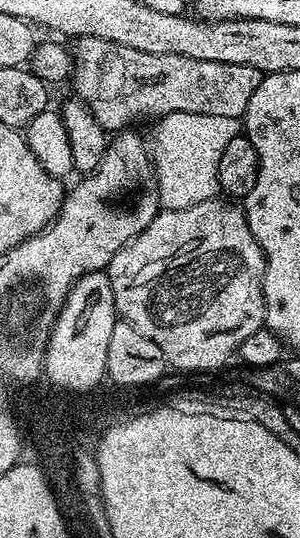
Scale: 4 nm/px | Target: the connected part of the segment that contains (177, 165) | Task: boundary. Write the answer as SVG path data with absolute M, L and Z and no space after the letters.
M174 112L158 117L153 140L153 163L159 202L164 209L185 210L197 202L214 200L220 195L221 154L233 138L241 135L240 118L217 118L217 114Z

